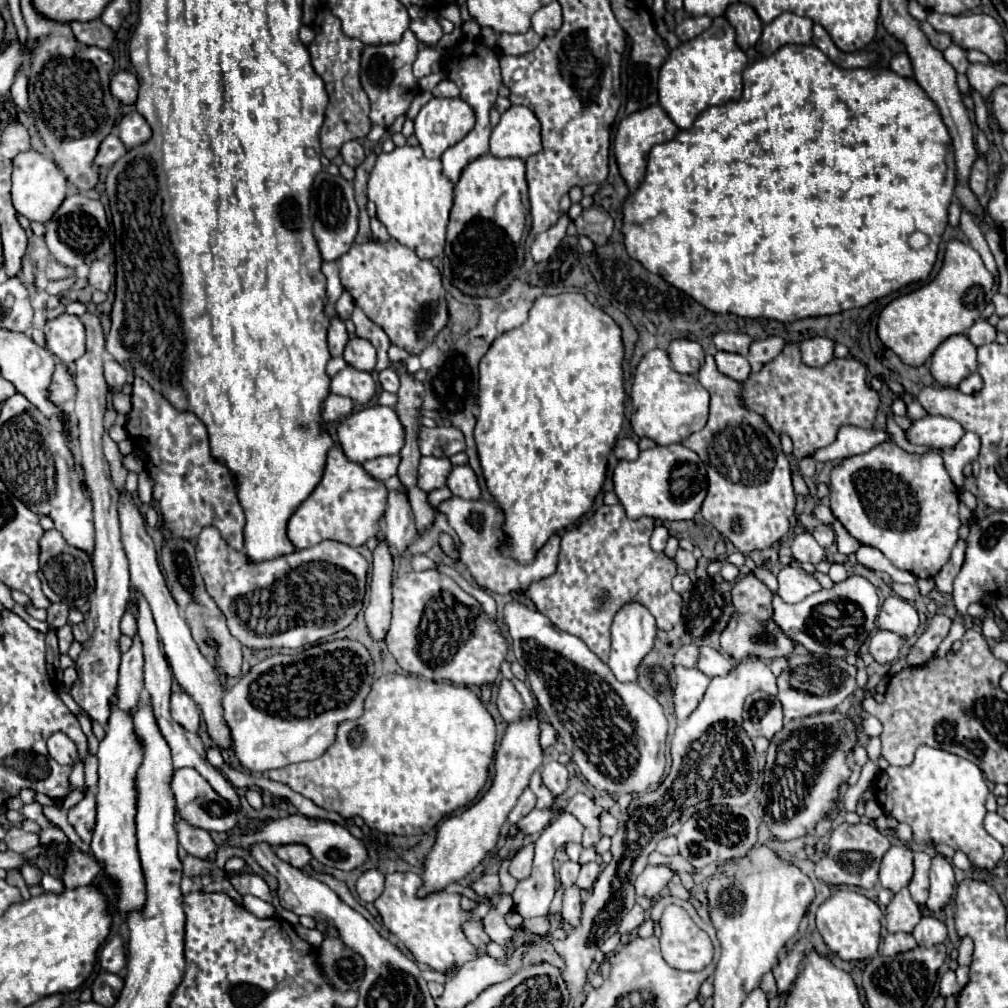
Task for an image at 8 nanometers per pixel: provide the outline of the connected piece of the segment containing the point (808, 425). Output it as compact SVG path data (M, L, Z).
M796 342L786 344L772 362L746 378L740 400L746 410L760 414L778 436L790 436L794 442L794 456L800 460L832 444L838 430L846 424L872 428L880 406L880 396L868 386L866 366L860 360L834 358L822 368L812 368L802 362Z

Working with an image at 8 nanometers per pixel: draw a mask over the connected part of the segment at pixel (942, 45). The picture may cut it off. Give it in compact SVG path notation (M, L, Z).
M922 22L922 30L924 30L924 34L930 38L930 42L932 42L932 46L934 48L938 48L938 50L946 50L950 44L952 44L952 38L950 38L950 34L944 34L944 32L936 32L928 22Z

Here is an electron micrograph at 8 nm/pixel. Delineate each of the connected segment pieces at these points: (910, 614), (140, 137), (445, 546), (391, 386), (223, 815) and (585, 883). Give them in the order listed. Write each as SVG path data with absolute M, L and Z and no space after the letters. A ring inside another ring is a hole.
M890 596L884 600L884 604L880 608L878 624L884 630L898 632L900 636L908 638L916 632L920 620L918 620L916 608L910 602L902 600L900 596Z
M136 110L128 112L120 120L118 128L120 128L120 140L126 144L126 148L134 148L150 138L150 126L148 126L146 118L142 114L138 114Z
M444 534L444 536L440 538L440 548L444 550L444 554L446 554L448 558L458 560L458 548L456 548L456 544L452 542L452 538L450 538L448 534Z
M386 368L380 372L380 384L386 392L398 392L400 388L400 380L398 380L398 374L392 370L392 368Z
M192 768L174 770L170 790L172 790L174 800L176 800L178 816L182 820L186 820L190 826L198 826L198 828L208 830L208 832L228 832L236 826L238 818L236 818L236 812L230 808L230 804L226 800L222 800L214 792L214 788L198 772L194 772Z
M596 862L582 864L580 874L578 874L578 880L576 880L576 886L578 886L580 890L590 890L590 888L592 888L592 884L596 882L598 874L600 874L600 866L598 866Z

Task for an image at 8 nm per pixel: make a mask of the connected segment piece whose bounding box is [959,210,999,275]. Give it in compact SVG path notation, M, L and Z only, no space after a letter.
M962 210L961 212L959 228L969 238L972 247L980 254L986 268L993 275L998 275L998 268L986 242L984 232L981 226L978 226L974 222L972 215L968 214L966 210Z

